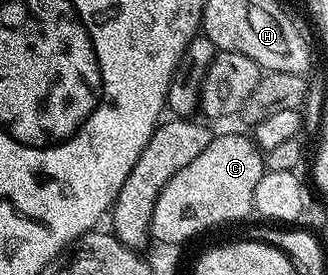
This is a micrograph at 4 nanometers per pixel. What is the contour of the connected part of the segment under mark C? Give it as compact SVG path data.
M242 134L211 137L208 148L164 184L164 192L160 192L152 212L151 239L186 244L189 238L196 237L209 226L251 217L256 184L260 184L263 173L264 154L254 145L253 137L246 135L245 138Z

